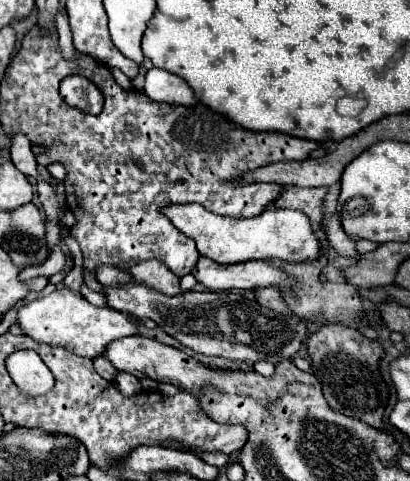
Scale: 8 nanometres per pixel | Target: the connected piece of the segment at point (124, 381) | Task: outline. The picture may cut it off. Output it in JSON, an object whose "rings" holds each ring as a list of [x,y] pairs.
{"rings":[[[119,372],[114,383],[119,388],[119,392],[123,392],[127,396],[141,390],[139,379],[129,373]]]}

